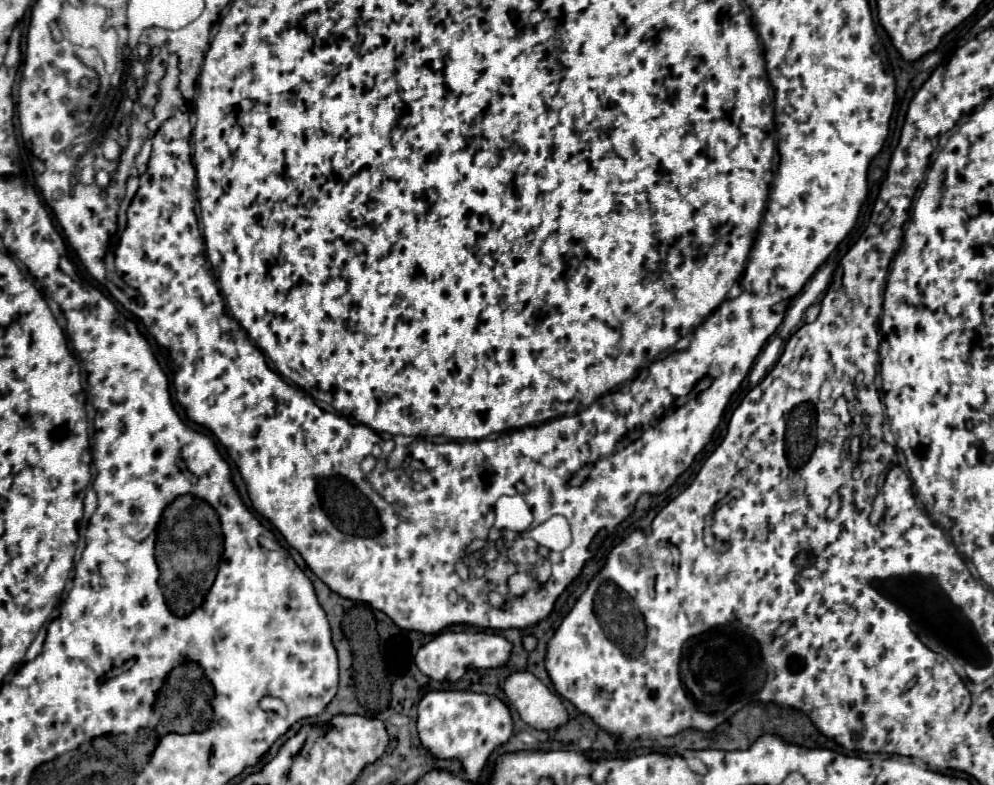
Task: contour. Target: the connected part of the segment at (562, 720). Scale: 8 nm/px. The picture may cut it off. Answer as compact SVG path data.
M529 672L511 674L503 690L521 714L521 720L535 730L557 730L569 722L567 710L557 694Z

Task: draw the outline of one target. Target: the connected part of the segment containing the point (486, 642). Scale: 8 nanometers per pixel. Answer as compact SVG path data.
M441 632L439 636L435 636L429 644L425 644L417 656L417 668L433 678L433 680L441 680L441 682L455 682L459 680L467 670L471 668L503 668L509 662L511 656L511 644L495 632Z

